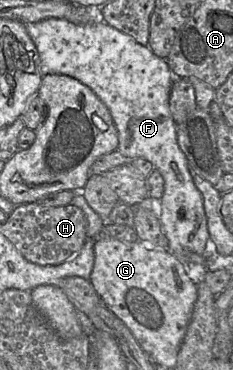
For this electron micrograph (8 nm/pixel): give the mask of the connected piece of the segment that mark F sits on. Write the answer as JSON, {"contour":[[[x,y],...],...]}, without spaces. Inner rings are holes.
{"contour":[[[48,18],[39,22],[28,23],[25,25],[27,33],[29,34],[37,48],[40,57],[40,71],[42,76],[48,74],[62,74],[73,77],[81,83],[83,83],[84,85],[88,86],[97,95],[97,97],[106,105],[112,116],[113,122],[118,133],[119,144],[117,151],[119,151],[123,156],[127,157],[128,159],[144,158],[148,160],[152,163],[155,170],[159,171],[159,173],[162,175],[164,179],[164,193],[161,199],[158,202],[155,202],[155,208],[157,210],[160,223],[162,225],[162,230],[168,240],[167,249],[174,253],[176,256],[182,256],[189,251],[195,252],[200,255],[208,254],[211,245],[210,236],[207,228],[207,218],[203,207],[203,197],[193,182],[187,158],[178,145],[176,134],[177,125],[175,124],[169,109],[170,92],[175,77],[173,76],[167,61],[156,56],[151,51],[149,46],[139,44],[133,37],[115,29],[114,27],[108,25],[105,22],[93,22],[85,25],[77,25],[65,19]]]}

